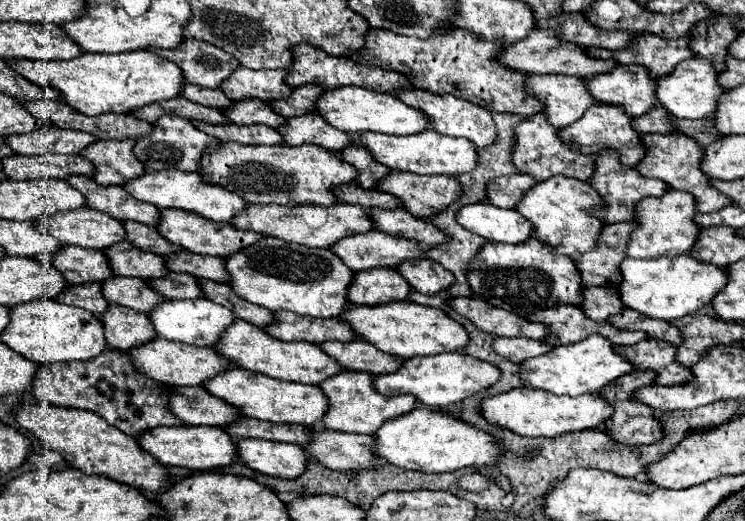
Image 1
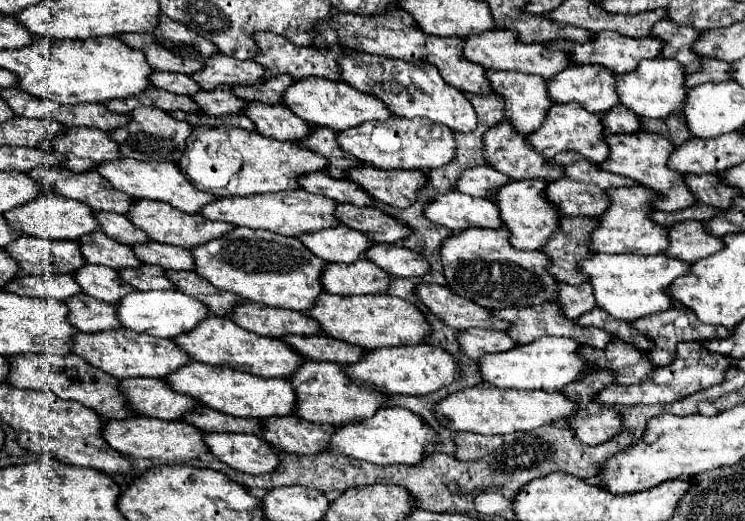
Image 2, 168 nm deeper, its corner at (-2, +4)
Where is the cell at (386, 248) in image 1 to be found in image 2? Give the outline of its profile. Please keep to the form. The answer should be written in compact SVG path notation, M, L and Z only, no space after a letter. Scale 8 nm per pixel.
M335 226L313 234L297 236L305 248L327 262L355 262L365 256L371 240L347 226Z

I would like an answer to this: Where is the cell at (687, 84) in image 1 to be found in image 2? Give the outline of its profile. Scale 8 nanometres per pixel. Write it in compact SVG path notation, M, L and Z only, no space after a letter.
M641 60L635 72L625 72L623 76L615 76L615 92L619 96L619 104L631 110L639 118L665 118L669 114L679 114L683 106L685 86L683 68L675 60Z

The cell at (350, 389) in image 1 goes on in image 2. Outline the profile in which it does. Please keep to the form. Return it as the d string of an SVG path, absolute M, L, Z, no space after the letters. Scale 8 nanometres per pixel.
M305 360L299 370L289 376L289 382L295 388L295 414L307 422L315 424L349 424L353 418L369 418L383 406L385 394L375 392L375 388L359 388L353 384L341 370L339 364L333 362L315 362Z

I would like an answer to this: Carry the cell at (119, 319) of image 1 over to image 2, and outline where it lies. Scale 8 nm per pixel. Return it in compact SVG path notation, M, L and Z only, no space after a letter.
M83 292L81 296L71 296L71 300L65 300L65 304L71 308L71 316L67 316L67 320L71 320L71 324L75 324L75 328L81 332L101 332L121 326L113 304L95 300Z

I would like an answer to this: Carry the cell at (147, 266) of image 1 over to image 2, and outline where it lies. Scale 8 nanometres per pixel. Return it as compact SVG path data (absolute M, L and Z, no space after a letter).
M93 232L79 240L81 254L89 264L101 264L109 268L137 268L141 262L135 258L133 250L125 244L119 244L107 238L103 232Z

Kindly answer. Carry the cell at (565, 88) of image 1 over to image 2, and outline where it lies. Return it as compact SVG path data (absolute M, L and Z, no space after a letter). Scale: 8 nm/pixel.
M487 72L487 80L493 88L493 92L503 100L503 112L505 112L505 120L509 120L511 128L519 134L529 134L535 132L547 110L553 106L551 100L547 98L547 88L545 88L545 80L541 76L531 76L531 74L521 74L521 72Z

